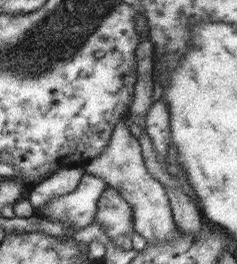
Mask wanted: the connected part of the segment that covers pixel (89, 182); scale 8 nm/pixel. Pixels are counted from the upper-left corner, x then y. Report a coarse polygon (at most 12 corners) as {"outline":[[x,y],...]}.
{"outline":[[84,173],[74,191],[51,199],[39,216],[77,230],[95,222],[104,179]]}

